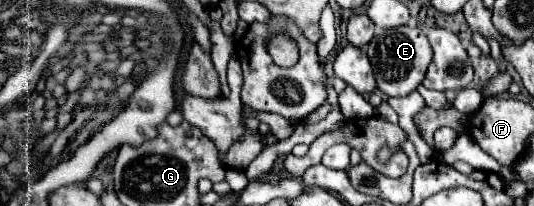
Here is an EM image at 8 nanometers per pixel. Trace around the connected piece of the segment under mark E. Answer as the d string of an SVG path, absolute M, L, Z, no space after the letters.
M399 26L399 28L377 32L373 40L367 44L365 52L373 64L377 88L387 96L407 96L413 90L417 90L433 58L433 52L425 34L419 28L411 28L411 26Z

